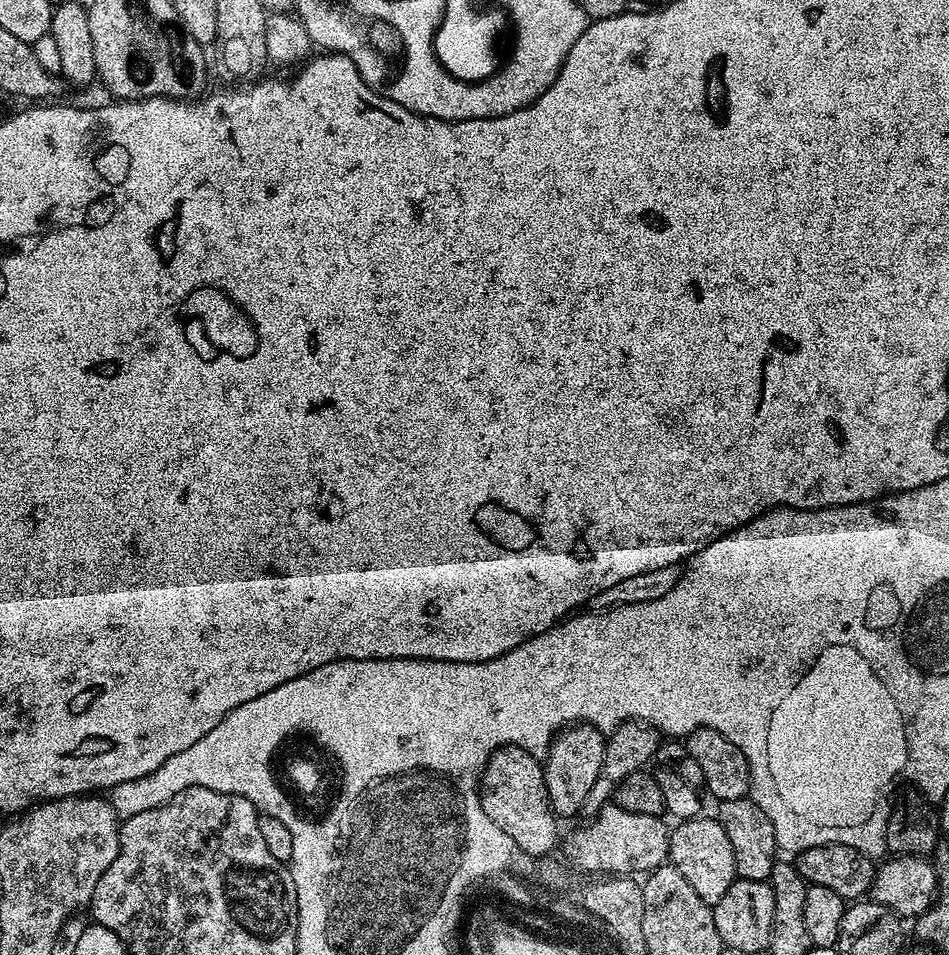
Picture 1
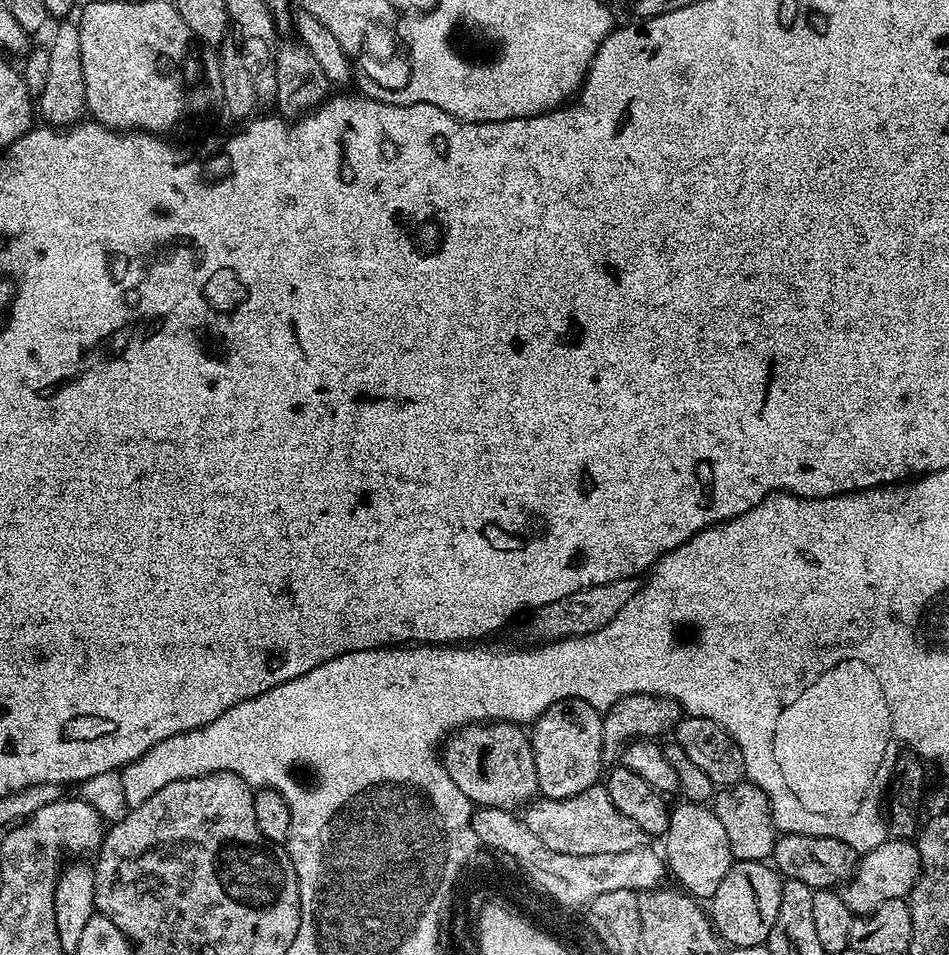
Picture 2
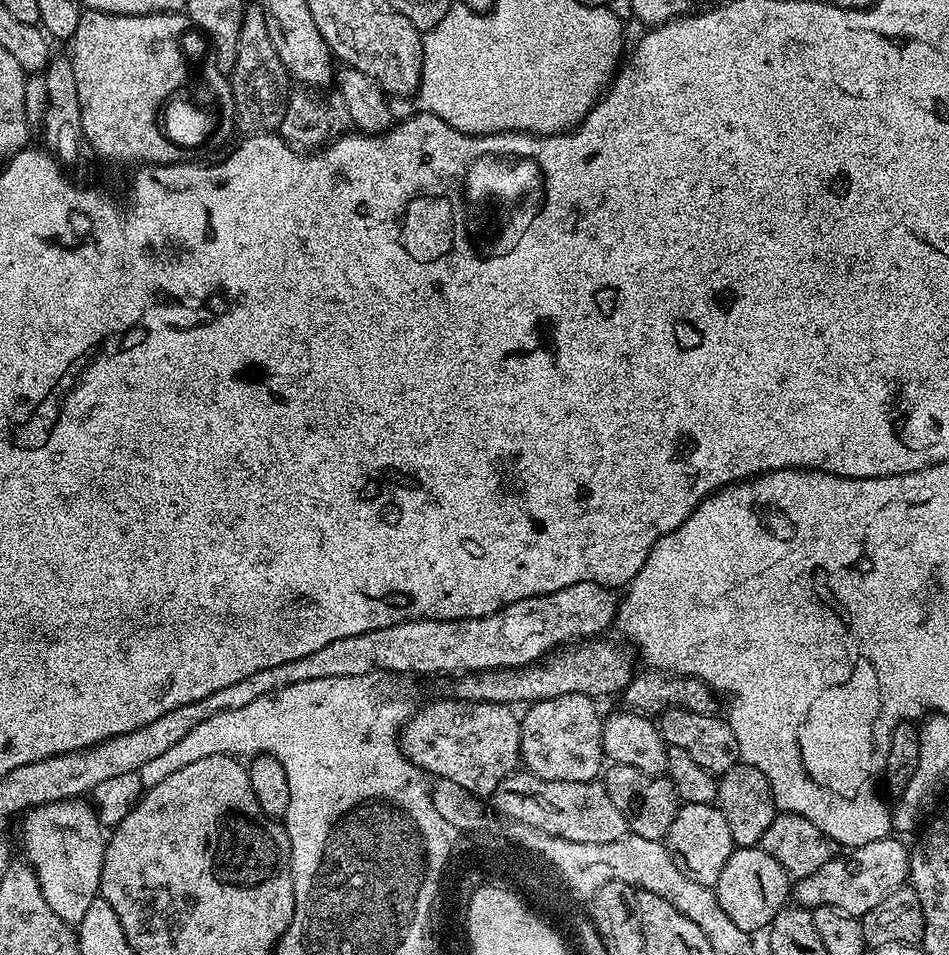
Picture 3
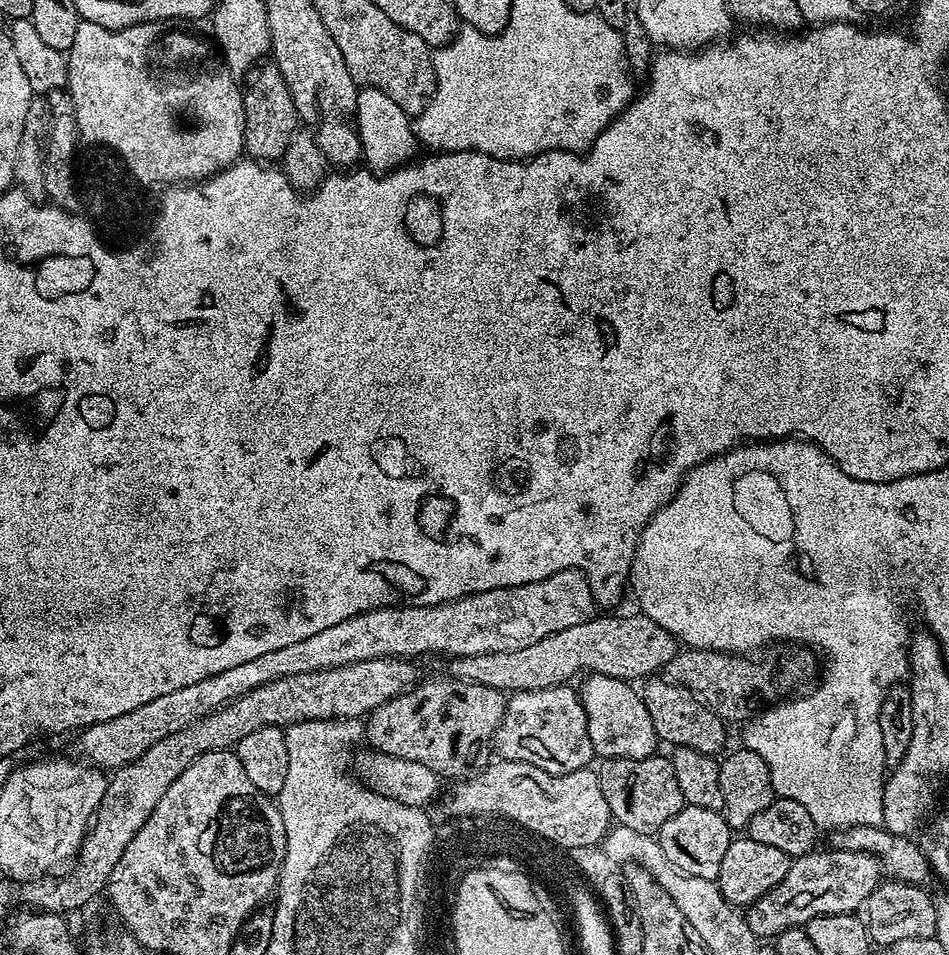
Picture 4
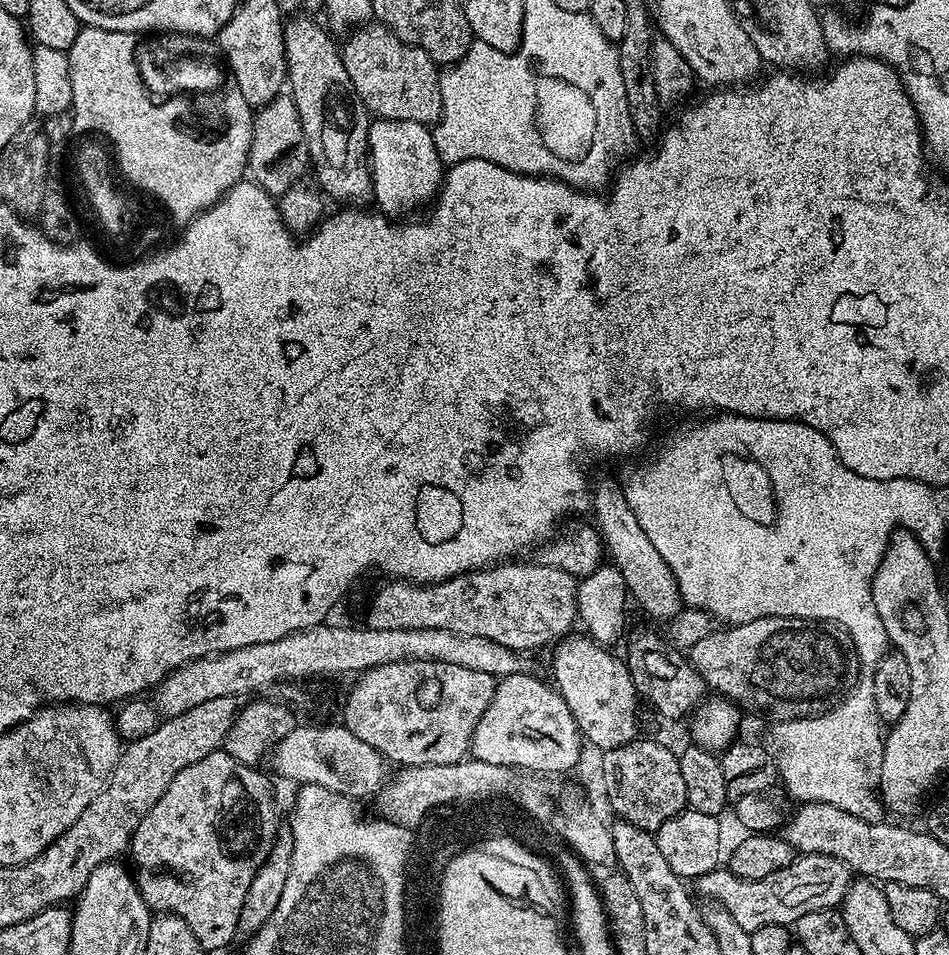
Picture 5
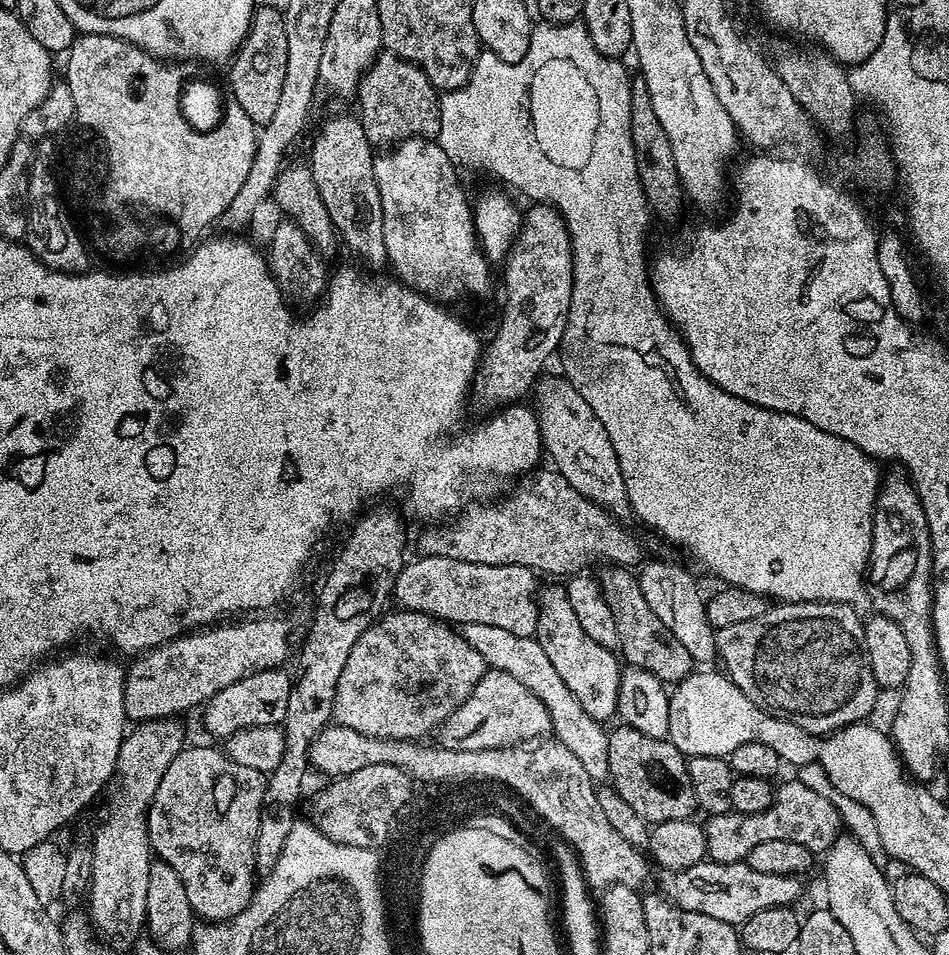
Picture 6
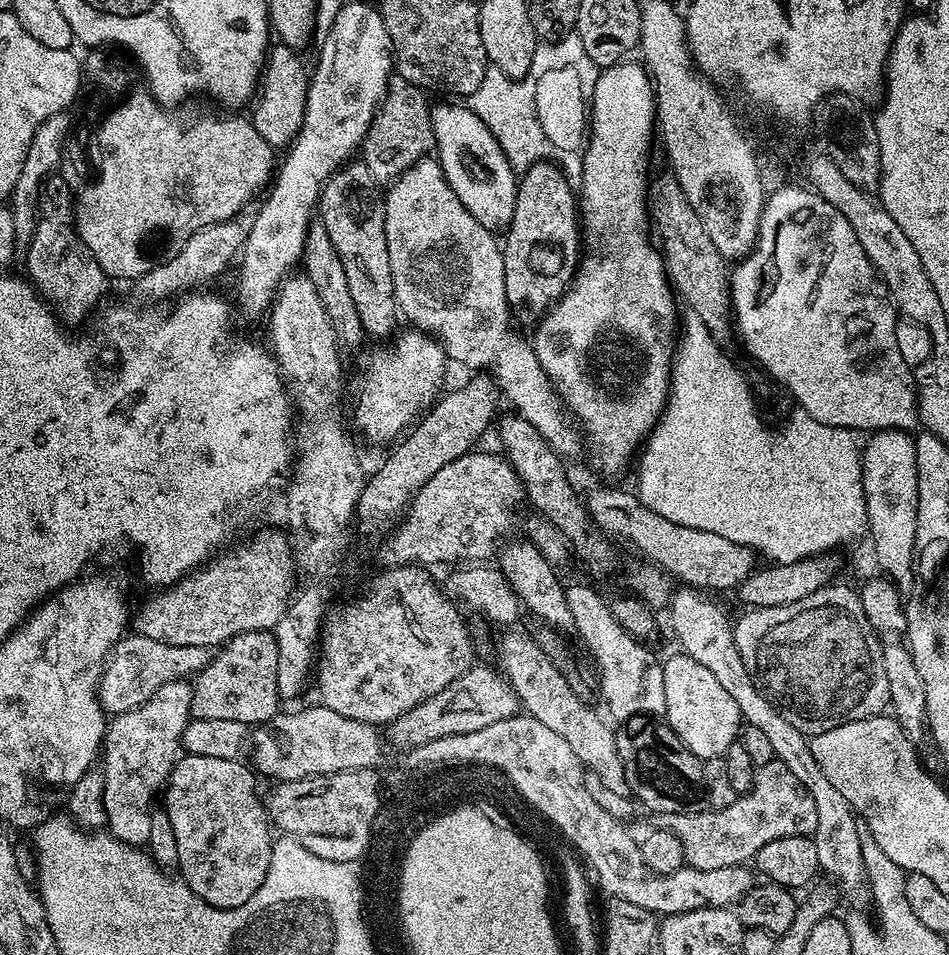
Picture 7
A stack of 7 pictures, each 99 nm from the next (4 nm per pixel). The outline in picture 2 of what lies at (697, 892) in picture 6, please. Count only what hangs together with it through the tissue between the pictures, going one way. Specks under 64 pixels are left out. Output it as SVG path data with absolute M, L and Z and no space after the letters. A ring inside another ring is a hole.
M889 838L877 848L872 848L859 857L855 872L843 885L842 895L851 912L867 914L882 906L882 902L905 899L911 893L919 876L920 851L917 850L915 843L912 840Z

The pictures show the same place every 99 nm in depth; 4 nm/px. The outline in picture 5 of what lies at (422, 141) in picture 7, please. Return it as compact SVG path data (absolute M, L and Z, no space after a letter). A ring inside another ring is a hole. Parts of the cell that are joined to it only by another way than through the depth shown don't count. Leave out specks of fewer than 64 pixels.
M369 22L347 33L340 57L350 74L356 99L364 103L373 117L419 120L432 126L442 114L441 69L418 46L402 42L384 24Z

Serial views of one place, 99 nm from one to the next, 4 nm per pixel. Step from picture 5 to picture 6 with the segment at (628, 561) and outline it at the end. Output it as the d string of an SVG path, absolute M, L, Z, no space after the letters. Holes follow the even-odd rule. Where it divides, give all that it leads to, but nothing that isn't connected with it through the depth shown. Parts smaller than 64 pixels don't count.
M559 375L546 376L535 385L534 411L540 424L540 443L547 459L548 456L552 459L551 467L560 472L578 494L590 498L590 502L602 506L617 518L631 517L633 511L628 505L626 482L622 482L618 454L614 454L606 426L602 426L598 414L590 410L590 402L582 398L580 390L569 380ZM660 560L646 564L639 569L638 579L650 610L654 610L666 630L670 630L670 634L674 634L674 638L686 646L692 661L700 666L711 665L708 663L717 659L716 634L708 621L706 600L703 595L700 597L700 588L696 585L695 578L686 569L663 564Z

